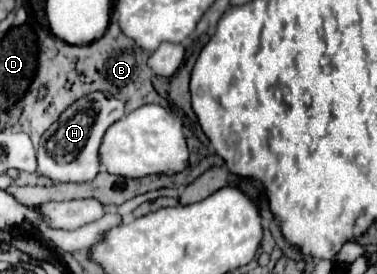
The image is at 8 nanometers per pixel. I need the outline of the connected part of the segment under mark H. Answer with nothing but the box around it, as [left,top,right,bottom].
[37,93,123,183]

